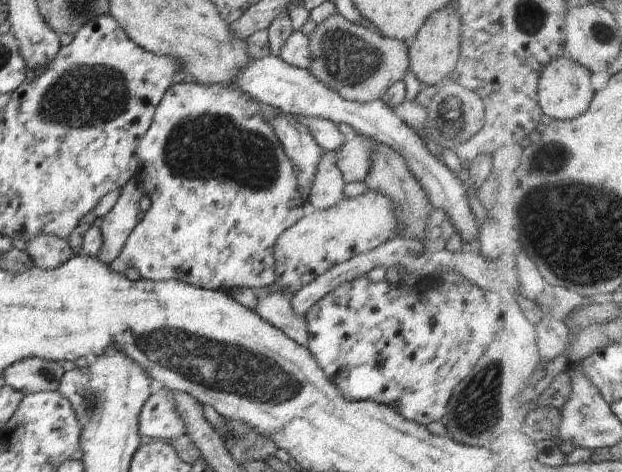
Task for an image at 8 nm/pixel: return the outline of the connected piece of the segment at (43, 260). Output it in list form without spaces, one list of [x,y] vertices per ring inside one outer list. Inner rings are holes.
[[[51,234],[35,236],[26,245],[27,255],[31,258],[34,266],[41,269],[57,268],[75,255],[67,240]]]

